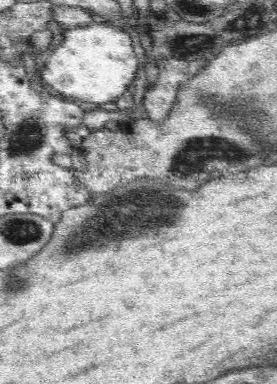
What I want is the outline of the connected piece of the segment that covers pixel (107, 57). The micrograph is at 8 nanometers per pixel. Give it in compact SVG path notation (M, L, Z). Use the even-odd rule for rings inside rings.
M96 19L92 23L76 28L67 29L63 34L63 41L56 46L45 62L41 70L41 77L54 92L62 95L62 98L72 101L89 101L97 105L109 102L116 102L122 94L128 90L128 85L136 81L135 74L140 63L132 48L132 39L123 25Z

